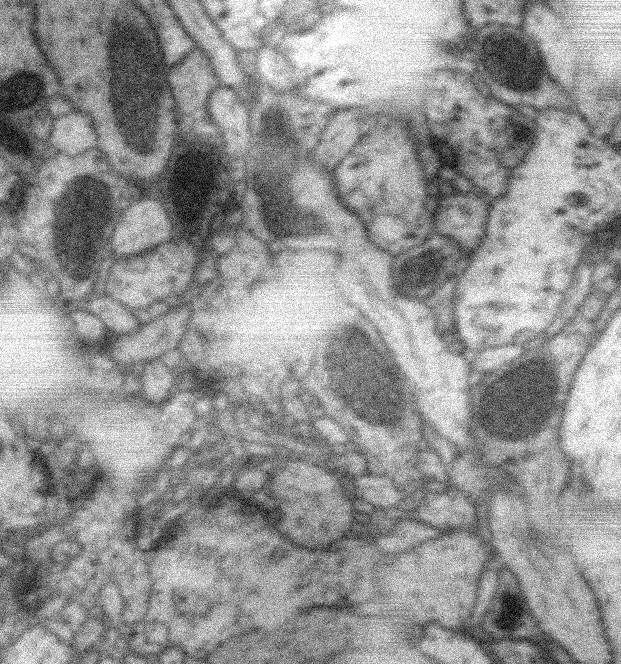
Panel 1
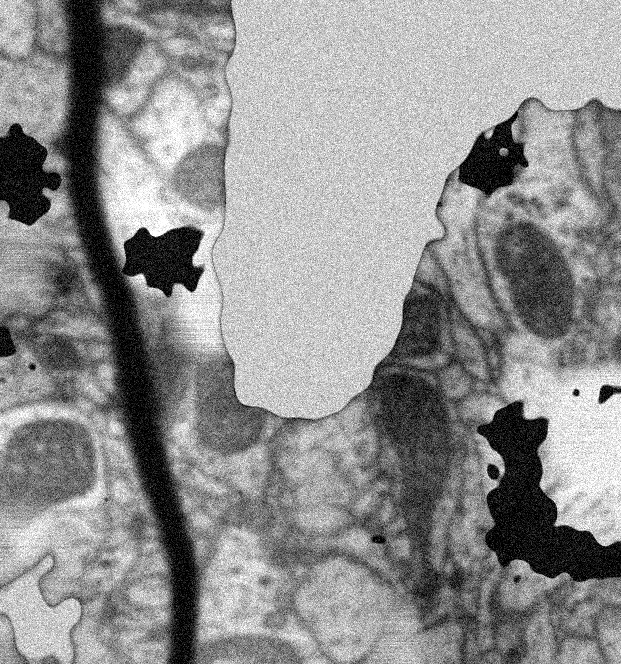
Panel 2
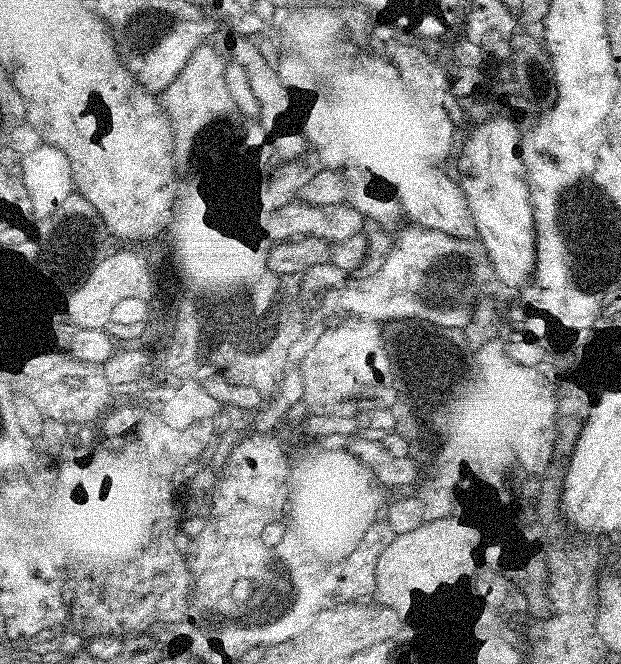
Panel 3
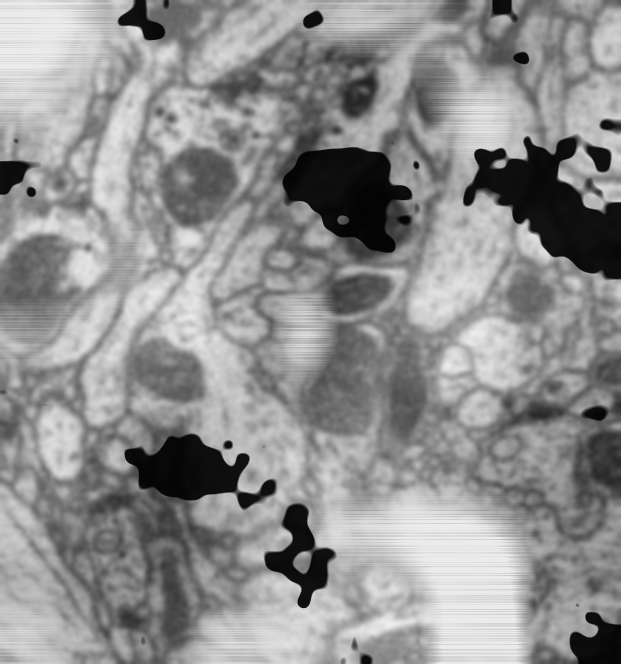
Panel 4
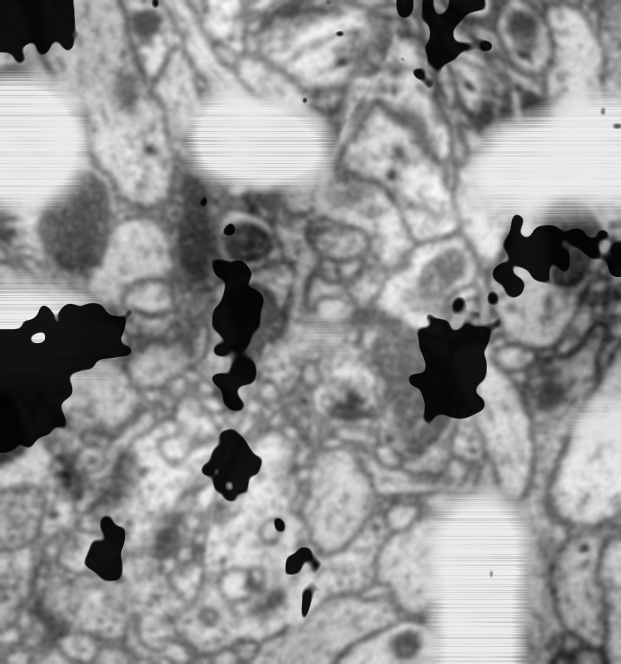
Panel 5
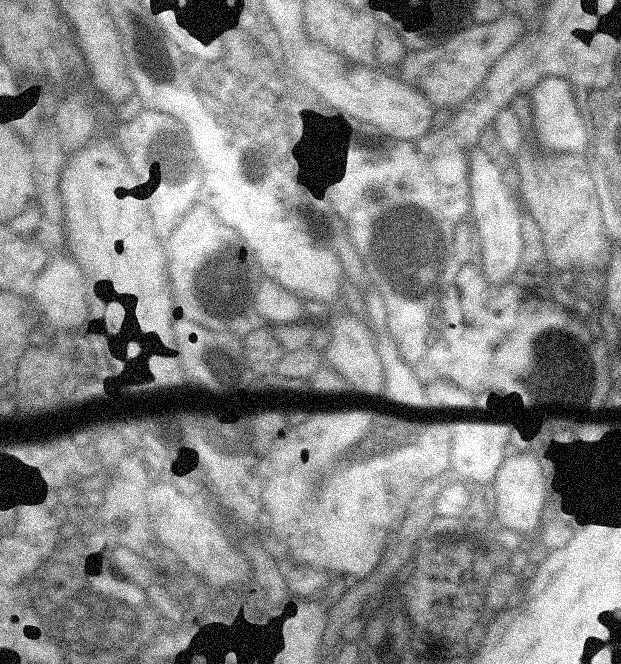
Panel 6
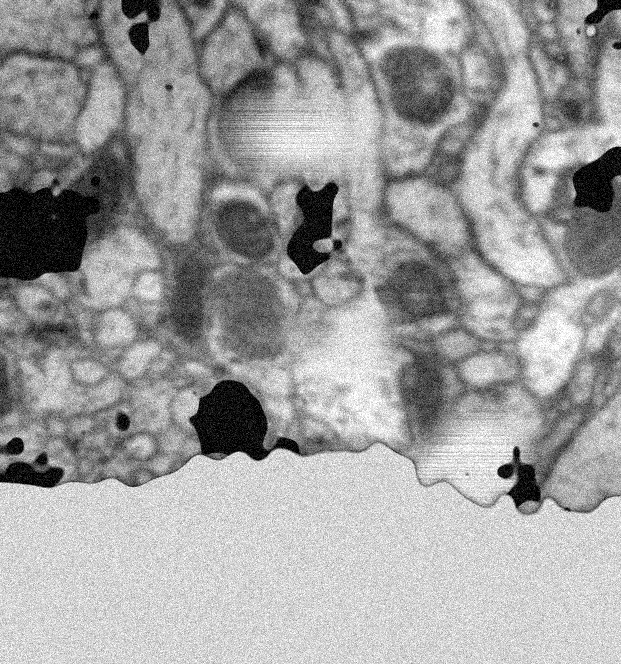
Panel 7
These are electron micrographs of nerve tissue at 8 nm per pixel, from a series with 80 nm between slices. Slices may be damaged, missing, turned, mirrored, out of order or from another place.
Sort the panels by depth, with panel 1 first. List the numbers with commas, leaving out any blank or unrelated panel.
1, 5, 3, 2, 7, 4, 6

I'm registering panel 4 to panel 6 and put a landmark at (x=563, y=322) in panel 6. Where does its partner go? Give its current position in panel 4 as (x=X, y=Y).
(x=38, y=234)

